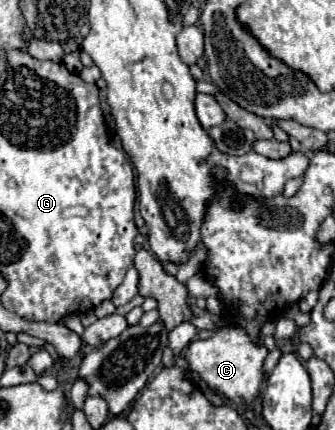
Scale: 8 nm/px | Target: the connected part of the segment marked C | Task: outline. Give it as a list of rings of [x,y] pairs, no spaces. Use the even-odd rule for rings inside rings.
[[[227,325],[221,327],[213,337],[193,341],[185,353],[185,359],[189,361],[191,369],[199,373],[207,385],[219,393],[223,393],[229,401],[241,405],[251,405],[253,399],[259,395],[261,383],[265,381],[263,361],[267,357],[267,349],[263,343],[257,343],[255,337],[251,337],[243,327]]]

